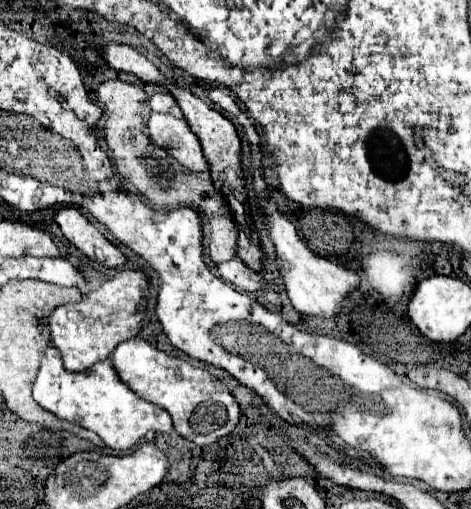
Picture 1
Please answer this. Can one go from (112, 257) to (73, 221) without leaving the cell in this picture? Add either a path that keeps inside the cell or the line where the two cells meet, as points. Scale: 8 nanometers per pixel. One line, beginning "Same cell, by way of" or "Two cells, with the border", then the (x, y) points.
Same cell, by way of (112, 256)

